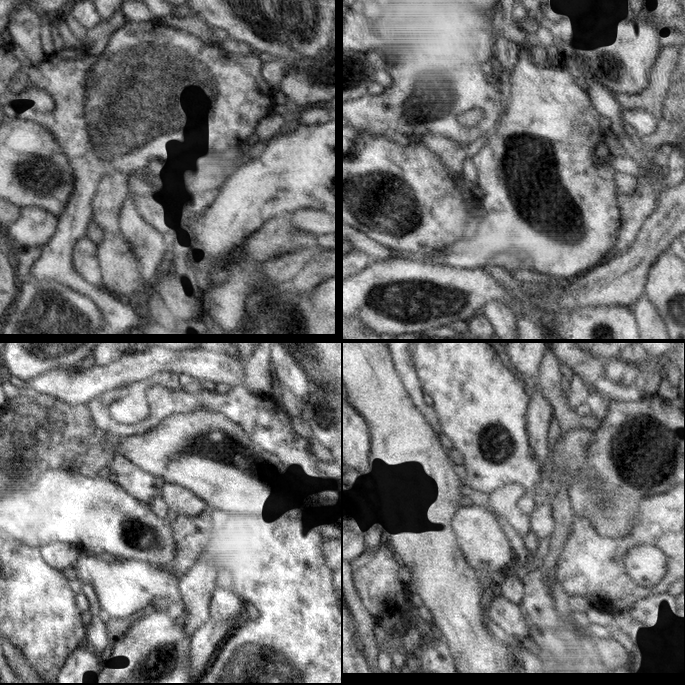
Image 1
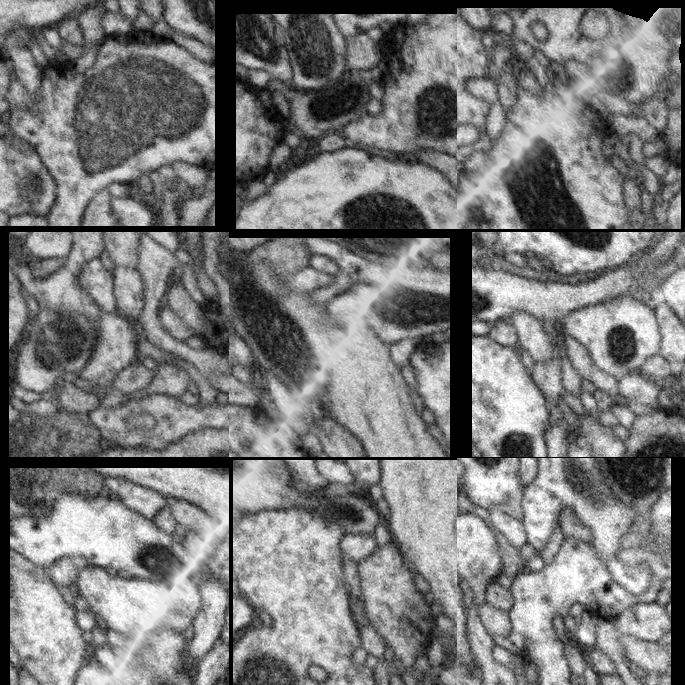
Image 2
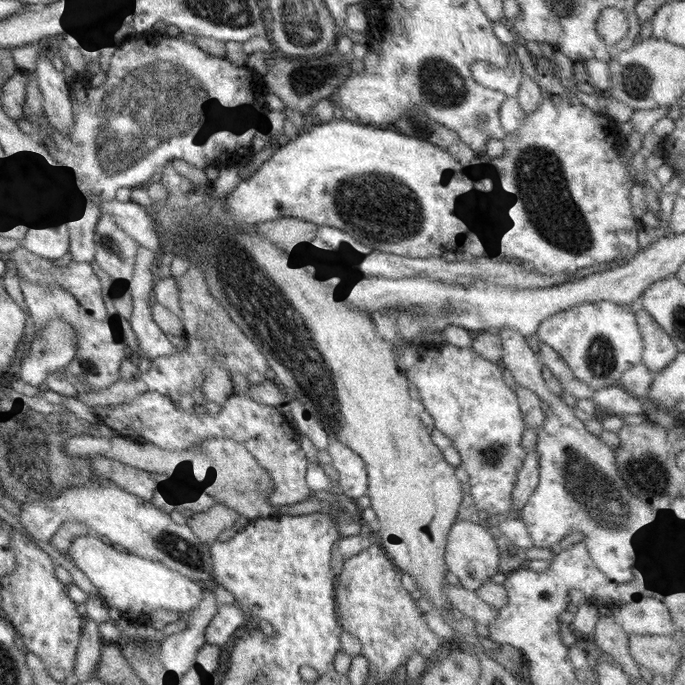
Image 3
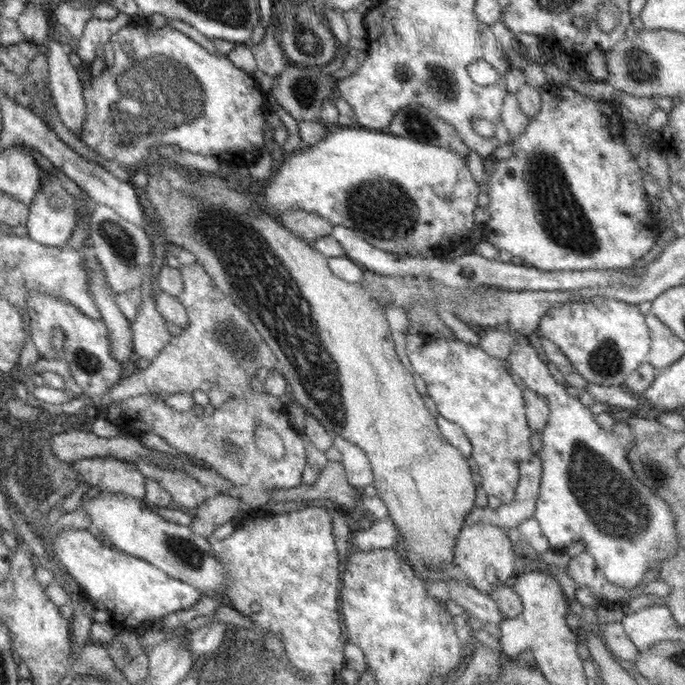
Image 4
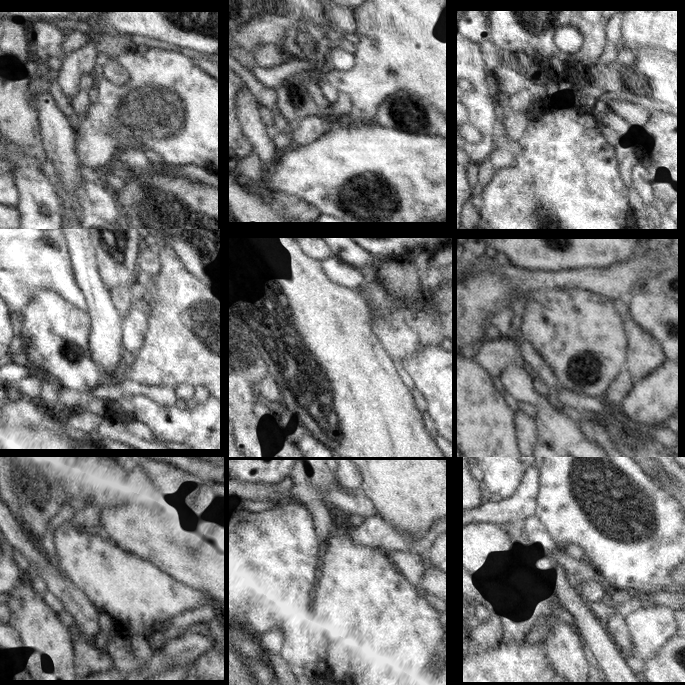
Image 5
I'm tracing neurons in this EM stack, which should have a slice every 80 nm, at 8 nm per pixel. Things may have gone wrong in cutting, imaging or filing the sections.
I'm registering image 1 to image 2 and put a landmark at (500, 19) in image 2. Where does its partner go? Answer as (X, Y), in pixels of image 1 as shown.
(509, 2)

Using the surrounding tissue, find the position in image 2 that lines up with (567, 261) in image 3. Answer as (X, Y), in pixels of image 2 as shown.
(587, 256)

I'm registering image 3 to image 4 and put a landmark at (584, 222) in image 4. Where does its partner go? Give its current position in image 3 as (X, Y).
(578, 220)

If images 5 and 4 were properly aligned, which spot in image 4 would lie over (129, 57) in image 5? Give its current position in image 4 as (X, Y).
(143, 35)

